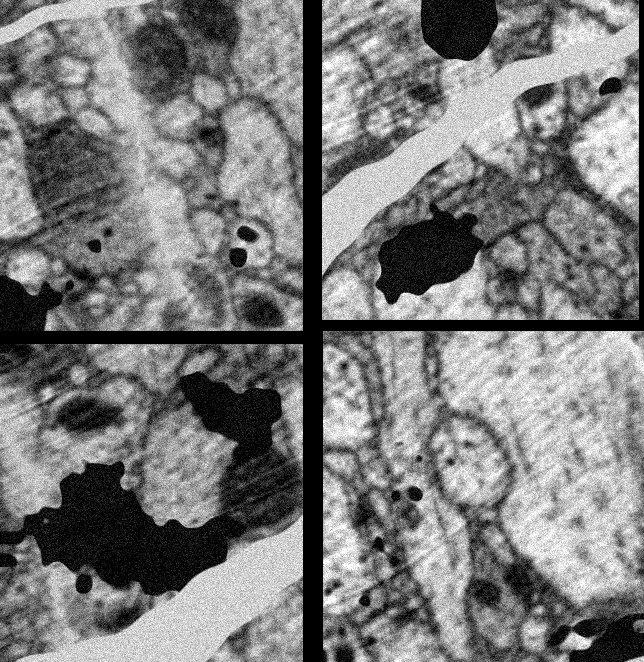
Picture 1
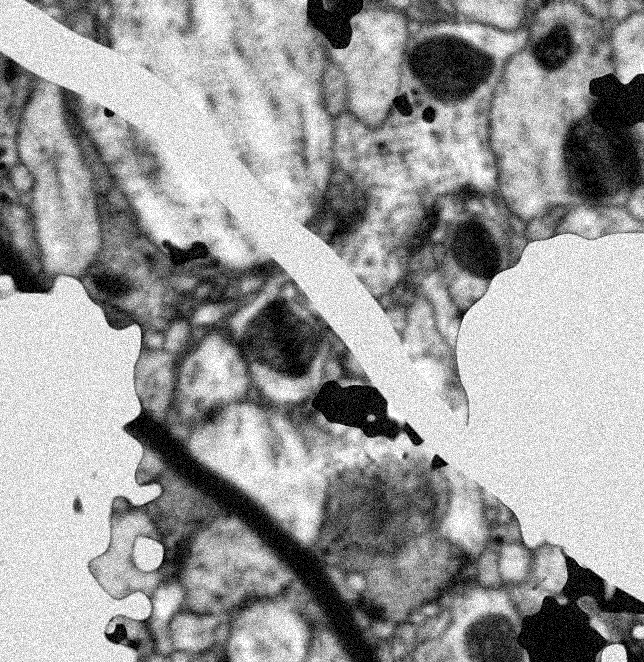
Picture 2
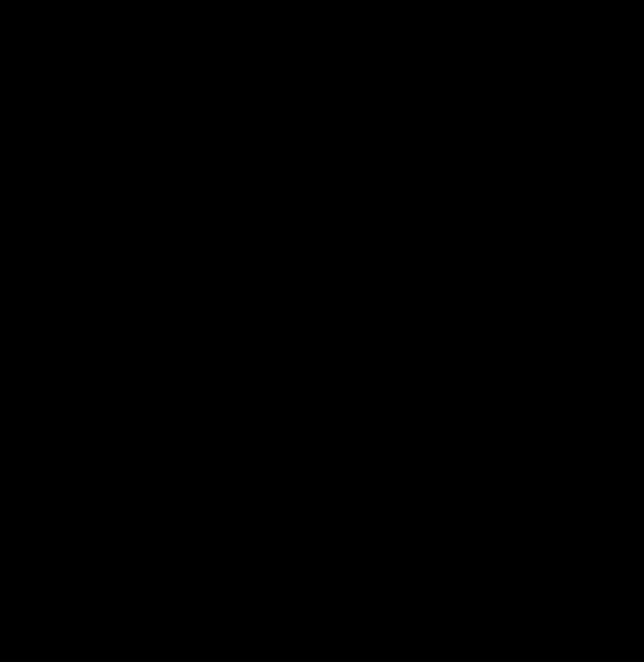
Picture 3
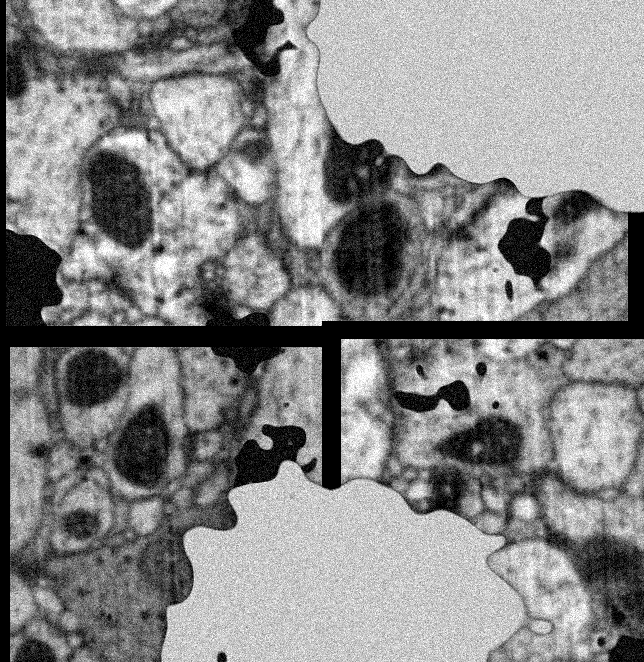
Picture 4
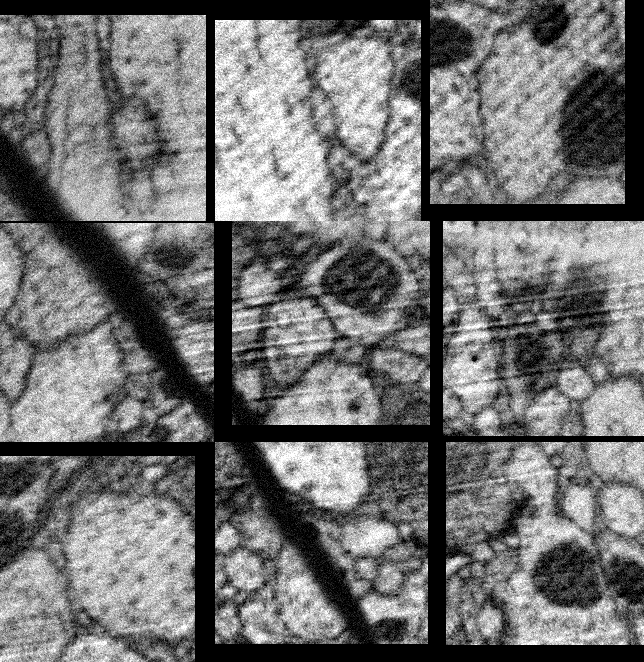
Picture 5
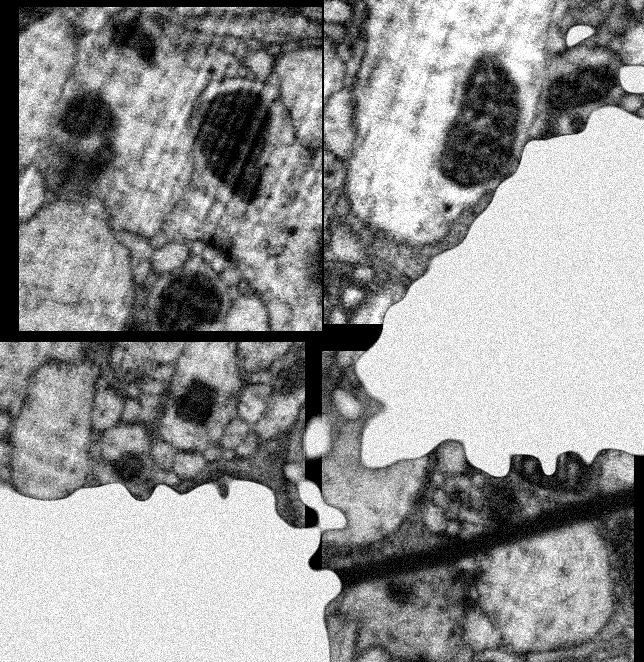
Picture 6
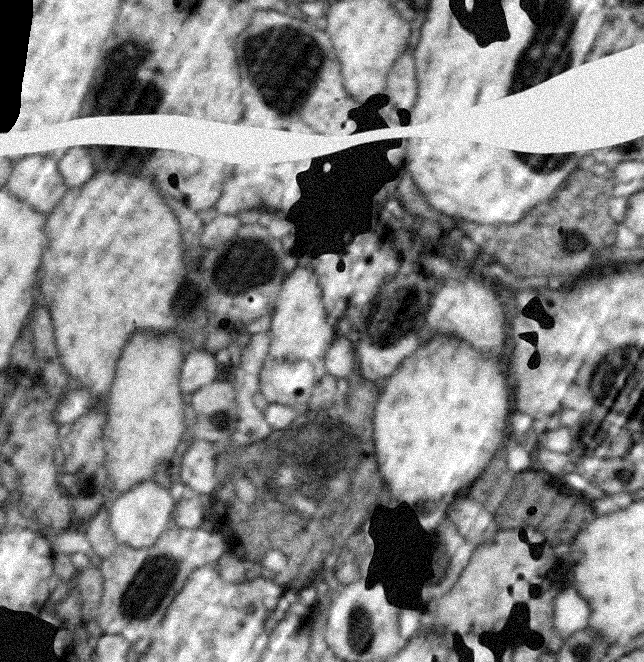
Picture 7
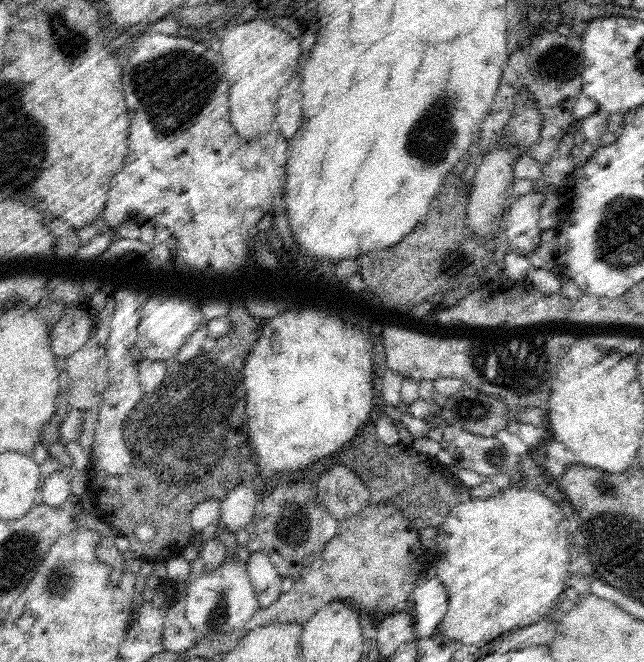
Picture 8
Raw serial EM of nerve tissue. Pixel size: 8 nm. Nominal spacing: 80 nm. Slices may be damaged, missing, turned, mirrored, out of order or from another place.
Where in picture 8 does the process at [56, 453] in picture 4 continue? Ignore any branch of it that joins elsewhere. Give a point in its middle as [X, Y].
[73, 331]

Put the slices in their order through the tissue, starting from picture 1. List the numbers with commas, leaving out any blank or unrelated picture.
1, 5, 2, 8, 7, 6, 4

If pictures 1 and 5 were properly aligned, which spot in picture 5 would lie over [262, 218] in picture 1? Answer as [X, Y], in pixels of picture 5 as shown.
[631, 490]

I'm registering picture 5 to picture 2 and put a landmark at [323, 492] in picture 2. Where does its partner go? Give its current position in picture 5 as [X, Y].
[358, 446]

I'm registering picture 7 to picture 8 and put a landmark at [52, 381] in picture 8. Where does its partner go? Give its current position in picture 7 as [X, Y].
[178, 419]

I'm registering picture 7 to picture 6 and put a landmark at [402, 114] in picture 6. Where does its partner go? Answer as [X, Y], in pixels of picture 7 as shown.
[468, 57]

